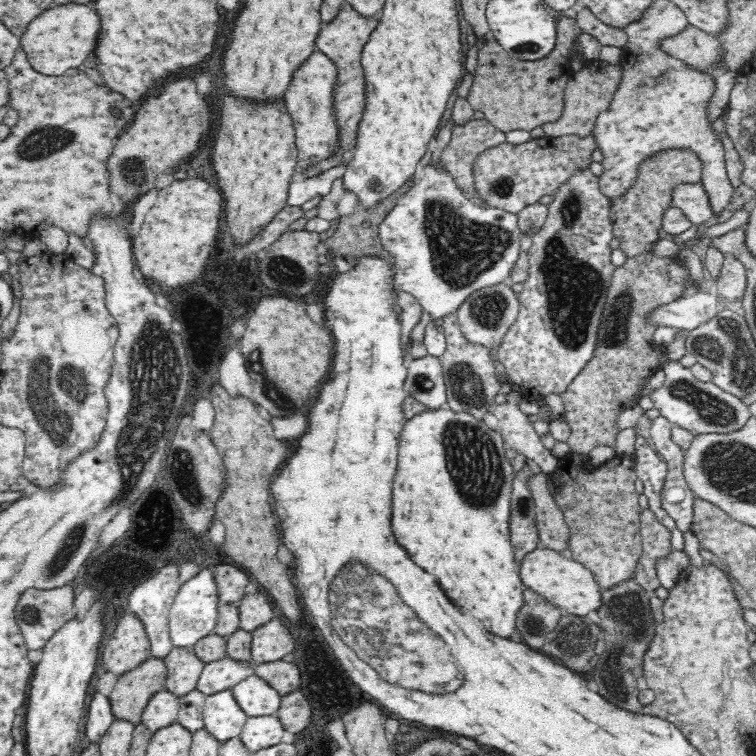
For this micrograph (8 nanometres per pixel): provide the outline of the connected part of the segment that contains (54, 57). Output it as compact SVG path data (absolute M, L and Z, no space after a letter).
M69 2L48 8L34 18L19 38L19 44L36 71L48 76L60 76L73 68L82 68L82 62L98 44L100 30L100 16L94 8L90 8L90 4Z

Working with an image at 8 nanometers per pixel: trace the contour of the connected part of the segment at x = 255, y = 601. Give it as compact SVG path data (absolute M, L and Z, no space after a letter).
M248 593L236 604L239 610L239 630L252 632L276 618L273 605L264 593Z

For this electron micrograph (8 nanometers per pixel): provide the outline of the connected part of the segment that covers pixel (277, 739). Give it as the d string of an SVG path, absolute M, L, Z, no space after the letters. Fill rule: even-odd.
M276 716L249 717L239 736L250 755L281 742L285 730Z

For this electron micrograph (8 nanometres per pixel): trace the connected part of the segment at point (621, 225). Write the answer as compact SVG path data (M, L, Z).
M668 151L662 152L662 155L653 156L646 160L638 172L638 182L632 190L626 192L621 199L611 201L610 216L613 217L613 233L620 243L618 248L624 252L627 257L631 257L649 250L649 245L658 240L658 234L662 232L663 220L665 214L673 207L673 194L676 187L682 184L698 184L701 182L701 162L696 155L690 151Z

